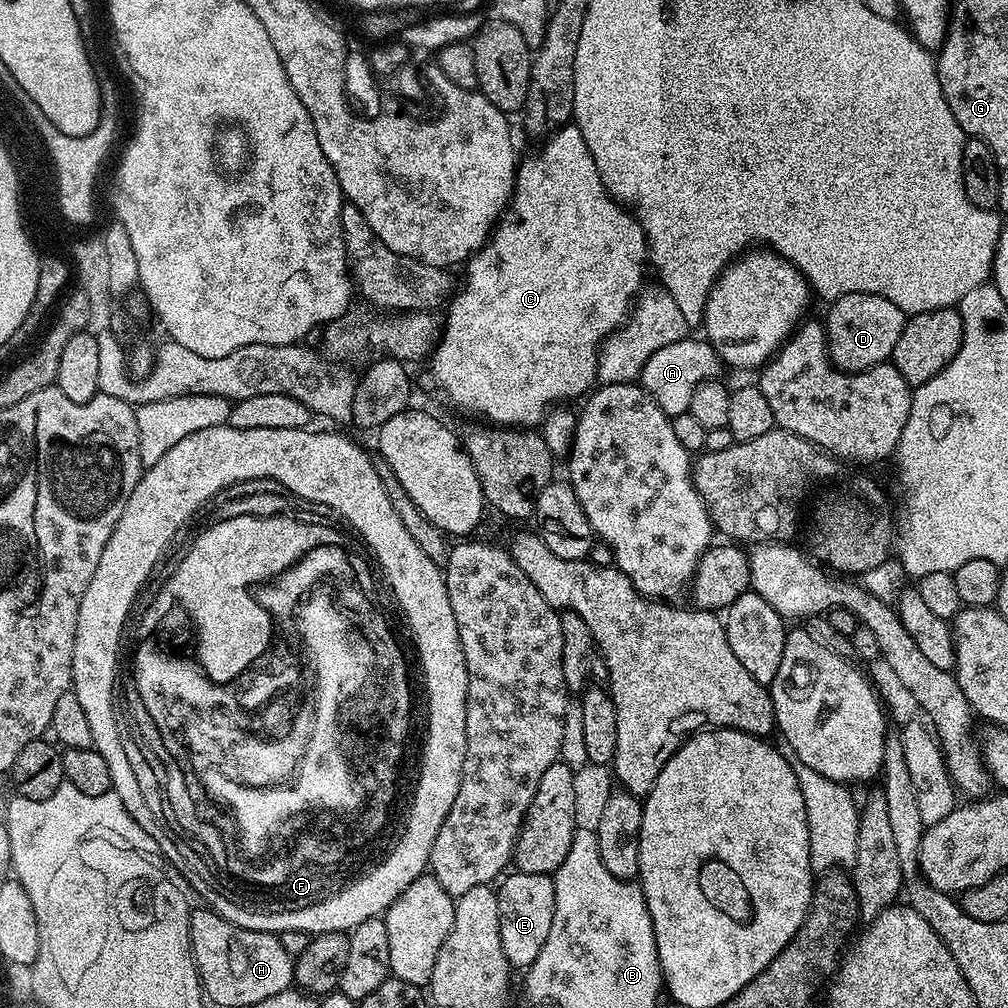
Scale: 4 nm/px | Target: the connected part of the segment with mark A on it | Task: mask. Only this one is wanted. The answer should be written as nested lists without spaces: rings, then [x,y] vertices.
[[[689,336],[682,341],[664,346],[645,362],[639,375],[641,387],[659,404],[659,408],[670,418],[688,411],[691,395],[702,381],[717,379],[724,368],[723,361],[707,339]]]

